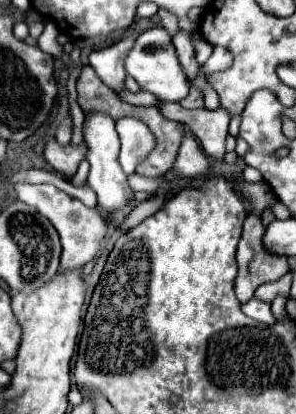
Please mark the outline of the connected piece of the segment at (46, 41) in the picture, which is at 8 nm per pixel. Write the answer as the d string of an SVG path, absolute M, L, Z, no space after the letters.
M48 20L46 26L44 26L42 36L38 38L38 46L44 52L50 52L54 58L60 58L62 56L62 46L56 42L56 36L58 36L58 28L56 28L56 24L52 20Z

